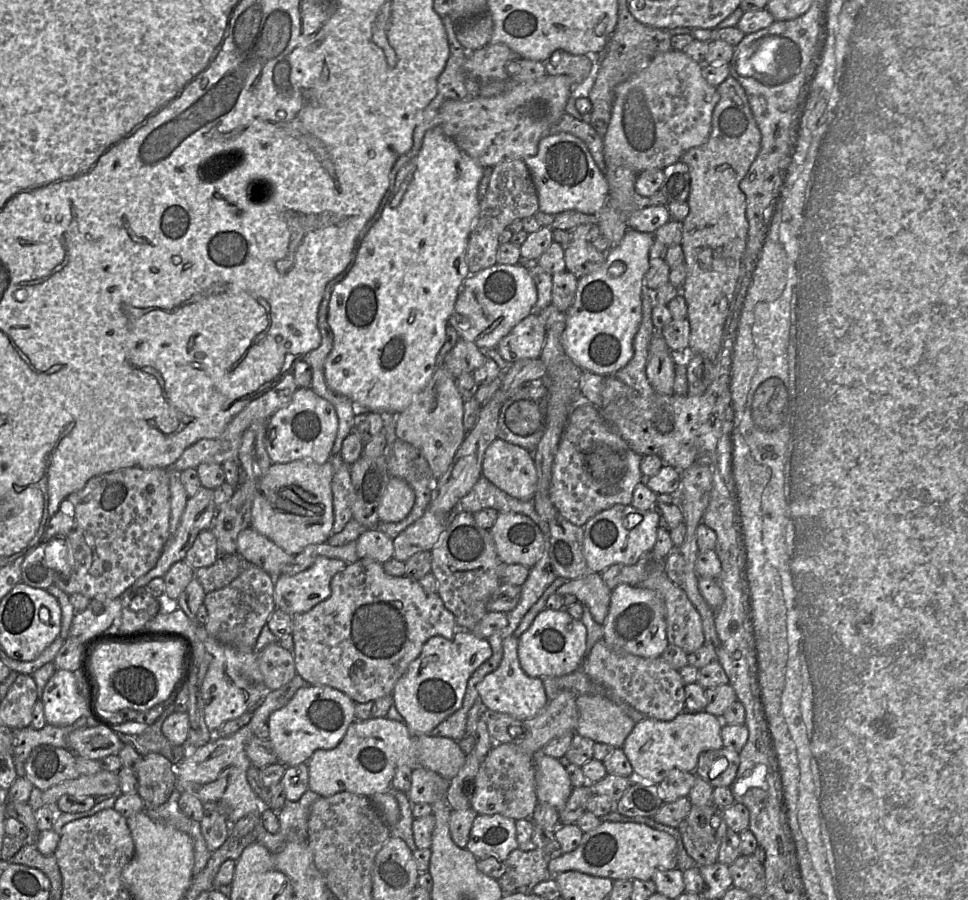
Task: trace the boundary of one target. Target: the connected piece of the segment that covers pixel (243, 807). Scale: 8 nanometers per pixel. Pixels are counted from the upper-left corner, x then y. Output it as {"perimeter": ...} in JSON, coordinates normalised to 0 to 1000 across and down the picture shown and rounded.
{"perimeter":[[[309,749],[286,767],[277,767],[271,783],[263,790],[258,802],[241,817],[217,822],[213,828],[204,832],[195,832],[189,844],[181,851],[181,877],[186,881],[195,881],[205,887],[211,898],[217,898],[230,906],[237,916],[243,916],[257,903],[270,903],[271,894],[268,887],[255,868],[255,856],[259,847],[254,838],[254,827],[263,818],[263,812],[277,803],[279,794],[293,786],[305,772],[308,766],[319,763],[320,760]]]}

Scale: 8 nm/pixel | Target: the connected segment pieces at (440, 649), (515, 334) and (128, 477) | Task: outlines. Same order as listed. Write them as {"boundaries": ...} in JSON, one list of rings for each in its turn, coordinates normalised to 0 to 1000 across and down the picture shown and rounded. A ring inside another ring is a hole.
{"boundaries":[[[[472,699],[466,711],[455,707],[443,709],[433,729],[410,757],[405,770],[407,783],[424,813],[444,816],[471,791],[478,782],[486,751],[507,728],[504,711],[483,700]]],[[[548,349],[517,378],[512,389],[527,404],[558,398],[564,369],[557,351]]],[[[128,519],[95,530],[86,542],[73,548],[63,558],[60,568],[52,577],[48,586],[44,596],[44,602],[46,603],[46,626],[55,637],[56,650],[66,657],[69,661],[81,659],[93,667],[99,662],[125,664],[127,659],[129,659],[140,644],[158,632],[162,627],[168,610],[175,600],[176,568],[175,520]]]]}

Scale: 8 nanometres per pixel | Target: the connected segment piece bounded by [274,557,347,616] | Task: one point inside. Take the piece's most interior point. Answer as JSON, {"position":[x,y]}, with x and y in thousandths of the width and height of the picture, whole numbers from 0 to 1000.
{"position":[303,660]}

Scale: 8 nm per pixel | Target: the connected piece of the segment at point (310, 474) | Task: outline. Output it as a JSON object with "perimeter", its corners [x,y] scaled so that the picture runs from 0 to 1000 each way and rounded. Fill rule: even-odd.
{"perimeter":[[[321,511],[280,514],[262,550],[259,586],[303,618],[318,606],[336,603],[345,580],[343,530],[341,511],[334,516]]]}

